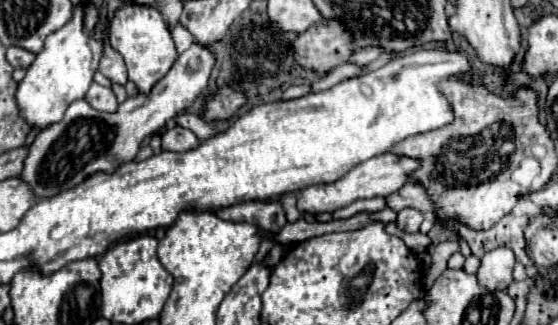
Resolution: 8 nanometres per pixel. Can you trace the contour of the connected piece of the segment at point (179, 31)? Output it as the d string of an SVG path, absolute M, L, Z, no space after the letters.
M180 23L171 31L177 53L180 55L194 42L193 36Z

